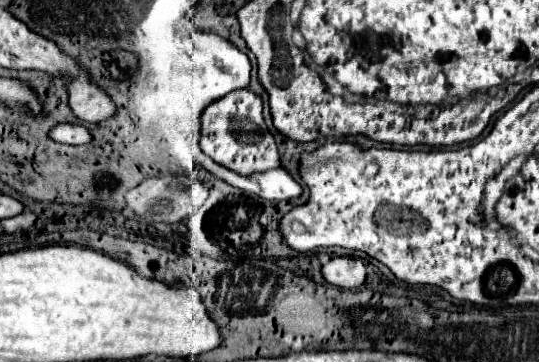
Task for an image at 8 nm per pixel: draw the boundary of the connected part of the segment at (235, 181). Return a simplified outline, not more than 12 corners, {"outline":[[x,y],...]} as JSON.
{"outline":[[282,167],[232,171],[232,185],[268,201],[290,201],[302,187]]}

